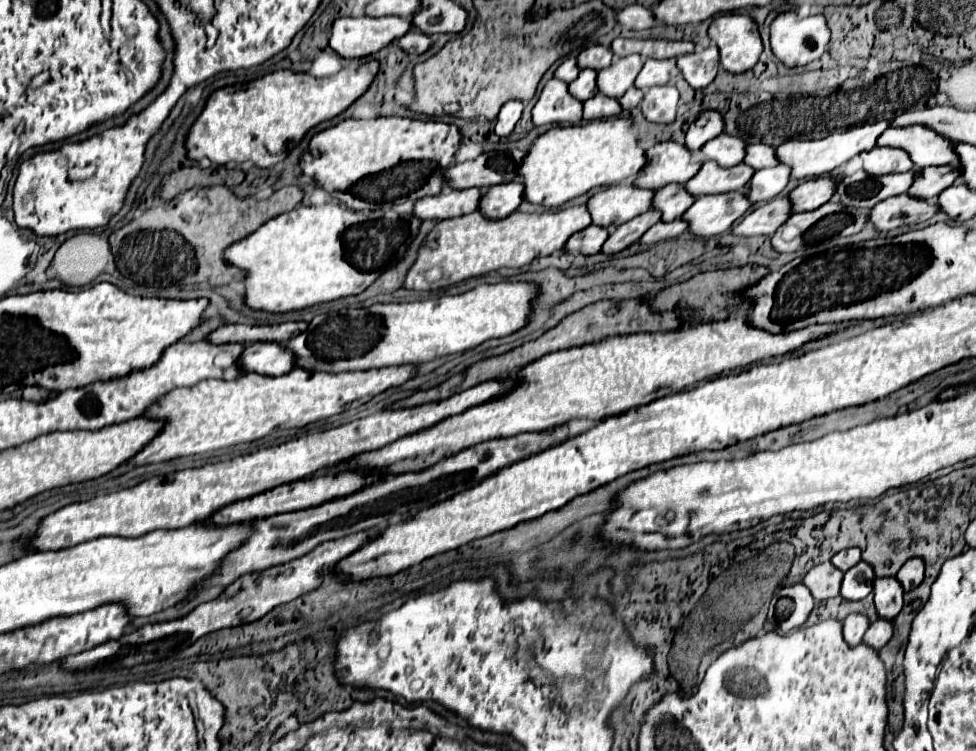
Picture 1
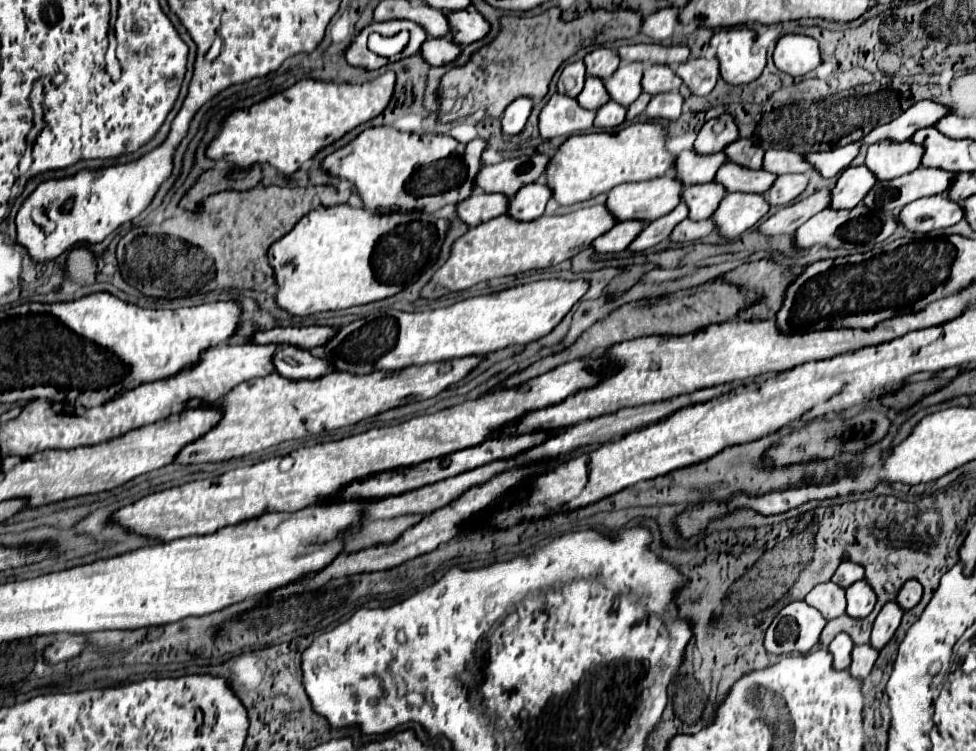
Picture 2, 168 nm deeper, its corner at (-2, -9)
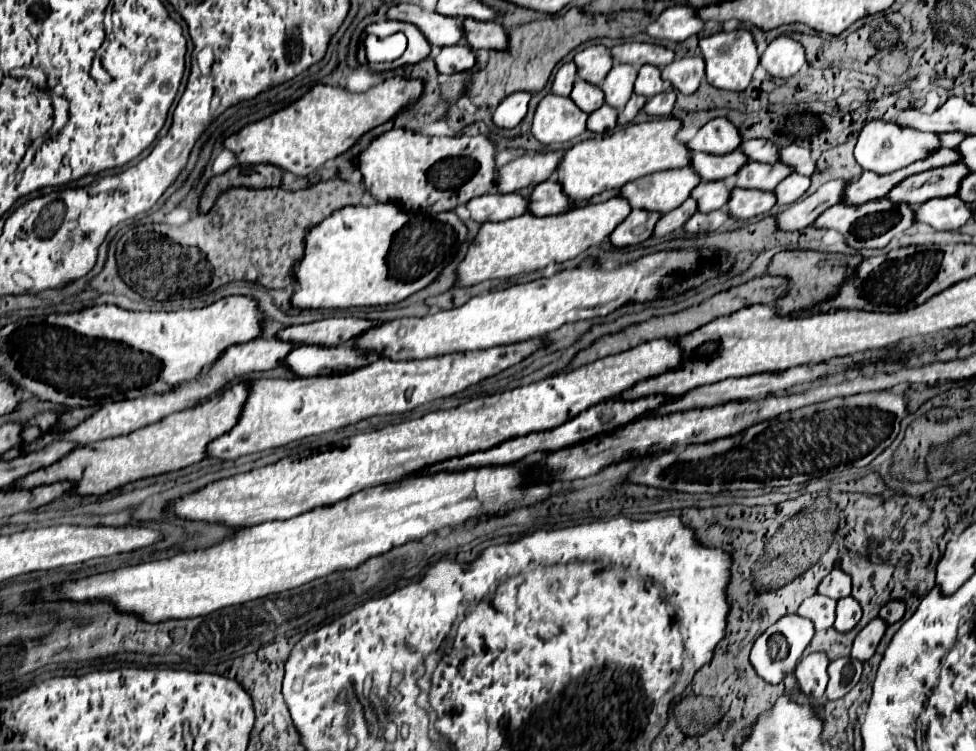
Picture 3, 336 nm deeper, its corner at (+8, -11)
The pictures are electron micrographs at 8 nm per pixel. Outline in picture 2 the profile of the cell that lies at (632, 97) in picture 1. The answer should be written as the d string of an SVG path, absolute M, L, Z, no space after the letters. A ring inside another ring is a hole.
M641 94L629 108L627 108L627 120L633 120L635 116L639 116L645 108L647 108L647 104L649 104L649 100L651 100L651 96L649 94Z

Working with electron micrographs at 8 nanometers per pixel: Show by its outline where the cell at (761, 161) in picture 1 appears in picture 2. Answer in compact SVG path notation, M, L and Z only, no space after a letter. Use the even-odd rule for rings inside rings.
M767 150L763 168L781 176L791 172L807 172L811 164L805 160L805 156L795 154L791 150Z

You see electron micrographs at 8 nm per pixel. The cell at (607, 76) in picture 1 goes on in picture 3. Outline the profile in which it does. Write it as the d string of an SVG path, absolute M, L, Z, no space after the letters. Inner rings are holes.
M615 62L609 70L607 78L601 82L601 90L605 92L605 102L617 110L621 110L633 94L633 82L637 78L637 68L631 64Z

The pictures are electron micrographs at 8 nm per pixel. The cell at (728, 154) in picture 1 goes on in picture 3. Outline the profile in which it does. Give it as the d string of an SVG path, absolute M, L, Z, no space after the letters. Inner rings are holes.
M743 140L739 150L753 162L765 162L765 164L777 162L777 148L769 140Z

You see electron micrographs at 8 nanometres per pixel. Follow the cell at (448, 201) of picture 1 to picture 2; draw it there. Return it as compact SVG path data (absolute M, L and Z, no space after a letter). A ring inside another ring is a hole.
M475 187L469 198L457 206L457 214L465 224L477 226L491 218L507 214L507 208L509 208L509 198L505 198L504 194L490 194Z

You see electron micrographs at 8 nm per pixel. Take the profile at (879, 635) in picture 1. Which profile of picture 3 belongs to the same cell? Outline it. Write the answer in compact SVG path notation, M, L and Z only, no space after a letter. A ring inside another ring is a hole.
M845 656L837 658L829 666L829 684L827 684L827 698L835 700L845 696L861 678L861 662Z

